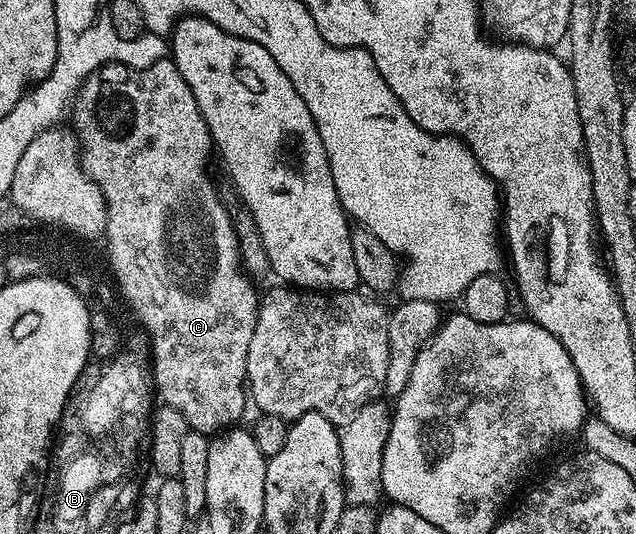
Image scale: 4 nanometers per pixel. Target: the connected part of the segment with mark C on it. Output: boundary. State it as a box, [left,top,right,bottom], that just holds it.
[69,59,261,435]

